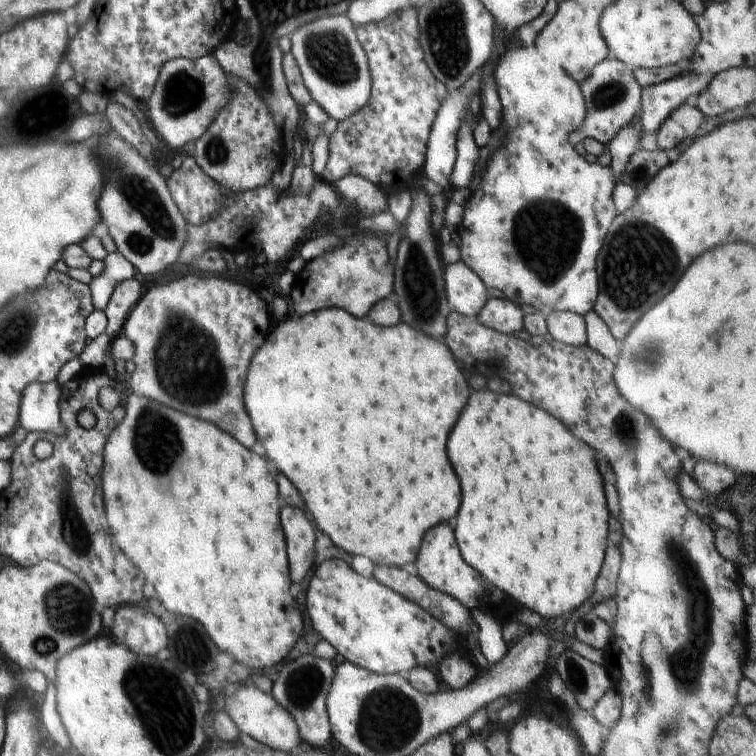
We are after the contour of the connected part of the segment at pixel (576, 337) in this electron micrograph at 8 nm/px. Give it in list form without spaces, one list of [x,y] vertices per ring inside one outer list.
[[[551,311],[545,319],[553,340],[577,347],[587,344],[586,323],[578,313]]]

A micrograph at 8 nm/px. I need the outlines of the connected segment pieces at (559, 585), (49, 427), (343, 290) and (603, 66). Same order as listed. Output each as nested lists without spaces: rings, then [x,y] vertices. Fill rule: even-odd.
[[[484,390],[484,392],[470,394],[468,406],[462,412],[460,420],[456,422],[456,428],[450,434],[448,456],[450,456],[450,462],[454,464],[454,470],[460,478],[460,486],[462,486],[462,506],[458,510],[458,522],[454,526],[462,559],[470,567],[473,567],[485,579],[486,583],[494,584],[516,605],[525,606],[542,618],[558,618],[558,616],[582,606],[594,593],[596,580],[602,571],[604,550],[606,550],[604,542],[606,542],[608,518],[610,518],[608,508],[606,508],[604,488],[602,488],[602,476],[596,466],[596,452],[592,448],[588,448],[586,444],[576,442],[568,434],[568,430],[554,416],[546,414],[544,410],[532,408],[528,402],[522,402],[514,396],[502,396],[502,394],[494,394],[490,390]]]
[[[57,381],[34,382],[24,388],[20,402],[18,427],[30,432],[52,432],[64,436],[60,422],[60,392]]]
[[[372,232],[352,236],[346,240],[342,248],[336,248],[308,261],[308,264],[295,274],[290,290],[292,308],[298,316],[302,316],[314,310],[338,306],[350,312],[352,316],[364,318],[374,306],[374,302],[392,294],[394,290],[392,272],[394,270],[390,268],[382,236],[374,236]]]
[[[606,58],[594,66],[590,77],[580,84],[580,90],[585,99],[587,116],[582,126],[567,136],[574,147],[586,138],[594,138],[603,145],[609,143],[641,110],[641,87],[632,74],[632,68],[618,59]]]

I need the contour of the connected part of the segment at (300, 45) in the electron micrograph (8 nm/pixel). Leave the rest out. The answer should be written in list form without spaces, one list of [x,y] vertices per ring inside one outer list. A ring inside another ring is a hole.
[[[347,16],[316,18],[294,30],[290,42],[290,53],[298,64],[306,90],[328,117],[340,122],[368,104],[372,89],[368,60]]]

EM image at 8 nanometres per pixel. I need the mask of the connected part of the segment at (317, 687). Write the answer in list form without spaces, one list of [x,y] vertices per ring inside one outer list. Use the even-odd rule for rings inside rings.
[[[300,656],[292,662],[288,662],[278,674],[278,678],[272,684],[272,698],[290,712],[290,716],[294,718],[300,738],[302,738],[303,747],[310,742],[312,746],[318,746],[322,750],[333,740],[328,713],[326,710],[326,696],[330,692],[330,684],[332,678],[336,674],[334,668],[335,660],[325,660],[318,656]]]

